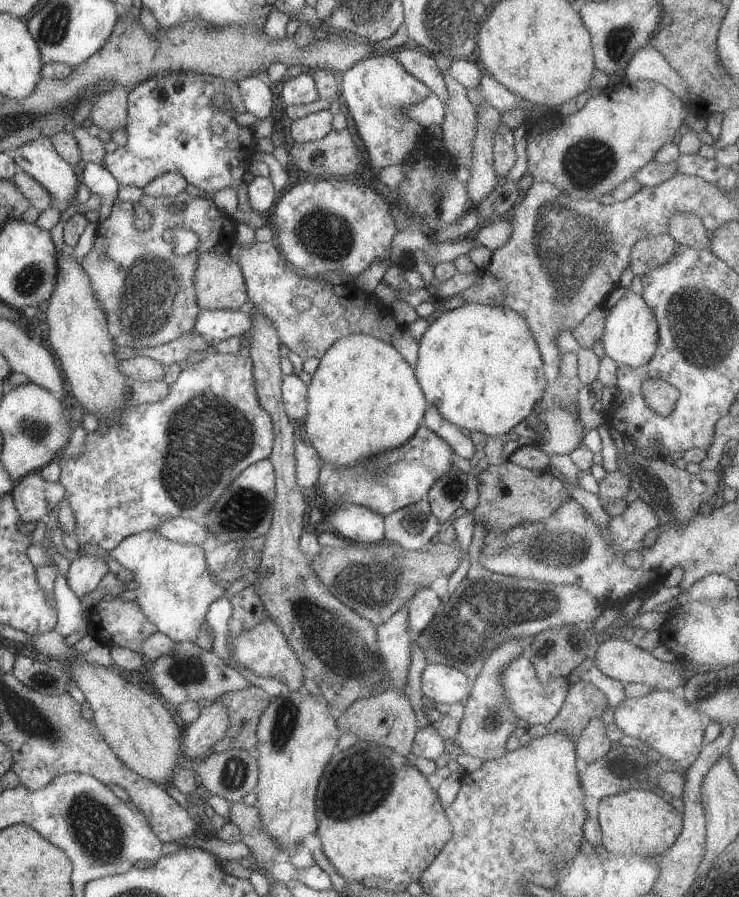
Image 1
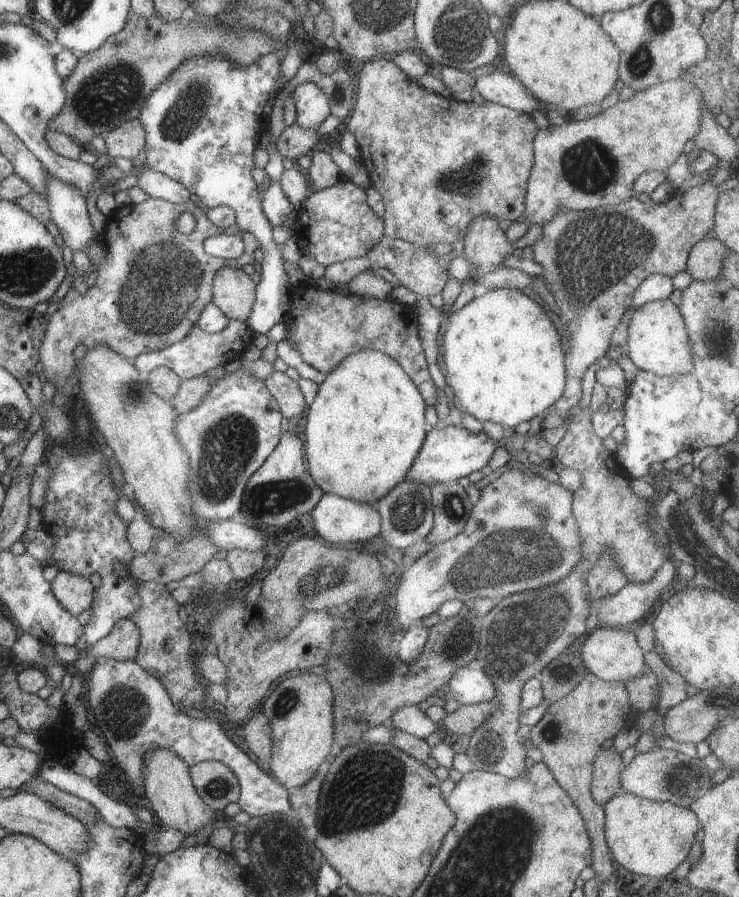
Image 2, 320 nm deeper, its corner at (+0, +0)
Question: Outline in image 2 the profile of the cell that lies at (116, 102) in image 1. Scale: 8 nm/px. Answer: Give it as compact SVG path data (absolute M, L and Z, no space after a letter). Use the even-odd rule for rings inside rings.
M139 119L123 123L112 131L102 135L107 145L108 155L133 160L142 160L146 150L145 130Z

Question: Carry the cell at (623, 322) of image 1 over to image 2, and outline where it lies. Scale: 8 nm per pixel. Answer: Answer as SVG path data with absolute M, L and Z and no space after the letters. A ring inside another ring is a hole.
M669 298L643 304L635 310L629 322L626 348L630 360L640 371L669 377L685 375L695 369L684 317L679 306Z

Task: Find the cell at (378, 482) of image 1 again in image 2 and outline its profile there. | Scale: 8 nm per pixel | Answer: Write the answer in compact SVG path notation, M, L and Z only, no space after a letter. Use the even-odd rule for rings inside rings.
M450 425L441 430L434 427L425 438L412 468L408 471L406 481L413 480L432 487L436 483L458 481L462 476L470 476L489 464L499 447L498 442L484 431L473 433L460 426Z

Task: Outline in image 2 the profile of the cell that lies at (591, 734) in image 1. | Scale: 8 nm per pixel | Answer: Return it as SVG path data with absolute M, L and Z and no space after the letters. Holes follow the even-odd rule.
M614 748L600 750L593 762L591 793L594 800L604 806L621 792L621 756Z

